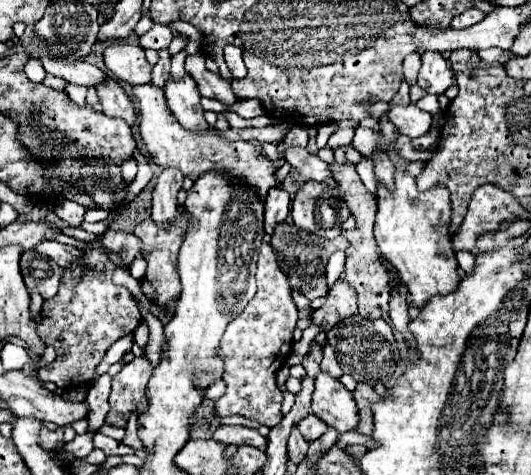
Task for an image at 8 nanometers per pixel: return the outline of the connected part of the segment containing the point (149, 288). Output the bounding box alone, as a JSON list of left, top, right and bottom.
[135,213,189,307]

